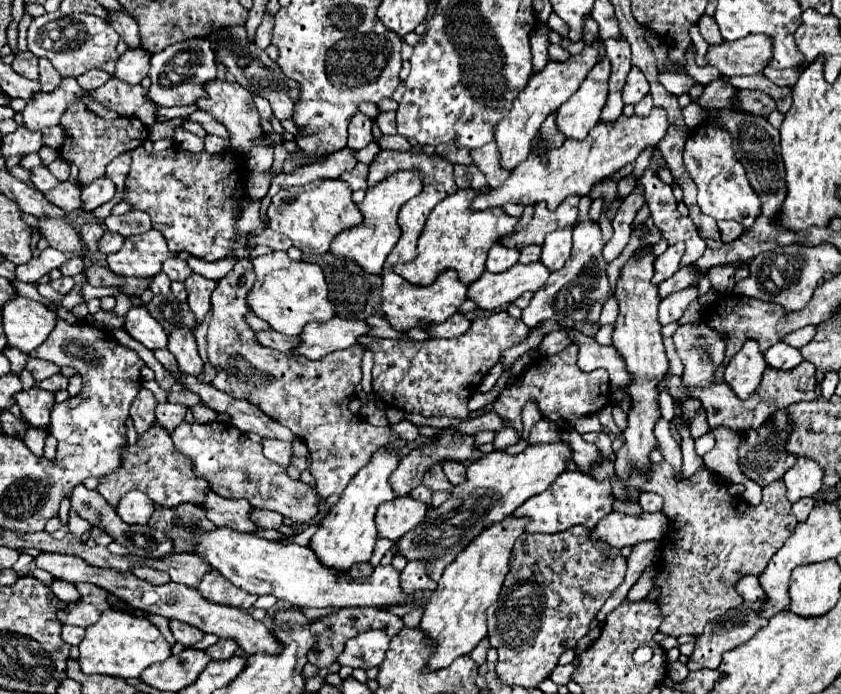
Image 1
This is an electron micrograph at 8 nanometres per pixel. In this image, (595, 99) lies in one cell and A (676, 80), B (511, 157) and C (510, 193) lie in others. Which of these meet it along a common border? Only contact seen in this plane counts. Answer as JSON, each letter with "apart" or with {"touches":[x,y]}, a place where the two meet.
{"A":"apart","B":{"touches":[580,84]},"C":{"touches":[587,133]}}

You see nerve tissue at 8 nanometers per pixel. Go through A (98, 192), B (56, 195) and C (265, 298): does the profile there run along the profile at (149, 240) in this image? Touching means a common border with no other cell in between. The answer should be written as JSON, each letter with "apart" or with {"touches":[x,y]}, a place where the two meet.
{"A":"apart","B":"apart","C":"apart"}

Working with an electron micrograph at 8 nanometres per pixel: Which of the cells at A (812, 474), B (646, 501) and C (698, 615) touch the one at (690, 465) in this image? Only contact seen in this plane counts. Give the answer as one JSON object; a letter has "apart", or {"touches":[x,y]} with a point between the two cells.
{"A":"apart","B":"apart","C":{"touches":[694,472]}}

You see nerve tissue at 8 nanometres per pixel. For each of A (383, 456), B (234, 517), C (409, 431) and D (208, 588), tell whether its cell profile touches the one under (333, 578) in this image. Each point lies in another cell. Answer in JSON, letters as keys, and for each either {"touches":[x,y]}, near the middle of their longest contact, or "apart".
{"A":{"touches":[323,561]},"B":{"touches":[236,530]},"C":"apart","D":{"touches":[231,582]}}

